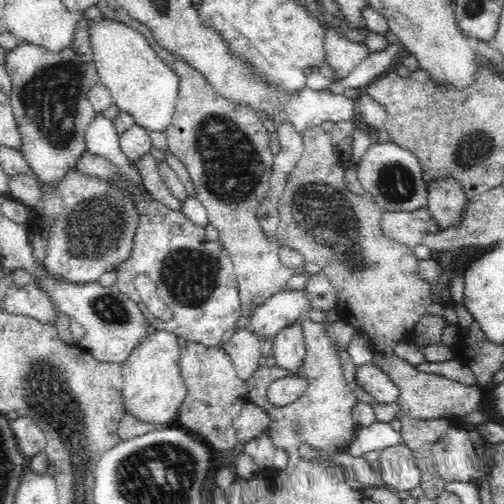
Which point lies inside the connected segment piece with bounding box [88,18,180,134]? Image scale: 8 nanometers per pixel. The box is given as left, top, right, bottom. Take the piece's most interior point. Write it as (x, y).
(141, 86)

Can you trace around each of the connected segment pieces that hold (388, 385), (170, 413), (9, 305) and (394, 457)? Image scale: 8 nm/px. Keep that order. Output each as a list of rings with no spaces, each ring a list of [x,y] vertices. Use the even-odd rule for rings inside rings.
[[[366,364],[366,366],[356,366],[356,374],[354,374],[354,382],[360,390],[364,390],[366,394],[372,396],[372,400],[376,400],[378,404],[390,404],[390,402],[398,402],[398,394],[400,390],[390,382],[390,378],[374,364]]]
[[[150,330],[150,336],[146,336],[138,348],[130,354],[130,358],[124,362],[124,412],[140,418],[142,422],[152,424],[172,424],[172,420],[178,418],[178,410],[182,402],[188,396],[188,388],[182,378],[182,354],[184,348],[180,348],[180,338],[176,338],[172,332],[166,330]]]
[[[30,284],[24,290],[10,290],[8,298],[4,302],[4,310],[10,314],[18,314],[18,316],[28,316],[28,318],[36,318],[44,324],[54,324],[54,312],[52,312],[52,300],[50,296],[38,286],[38,284]]]
[[[406,442],[380,452],[382,482],[390,492],[414,492],[422,488],[422,474],[414,452]]]

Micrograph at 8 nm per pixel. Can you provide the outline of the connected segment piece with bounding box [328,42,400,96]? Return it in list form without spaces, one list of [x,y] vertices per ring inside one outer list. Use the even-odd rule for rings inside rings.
[[[390,42],[384,50],[380,50],[380,52],[370,52],[370,54],[362,60],[362,64],[358,64],[358,66],[348,74],[348,78],[332,84],[328,90],[330,90],[332,94],[340,94],[340,96],[344,94],[346,88],[364,90],[366,86],[370,86],[372,82],[376,82],[378,78],[382,78],[382,76],[390,70],[392,62],[398,60],[398,46],[400,46],[400,44]]]

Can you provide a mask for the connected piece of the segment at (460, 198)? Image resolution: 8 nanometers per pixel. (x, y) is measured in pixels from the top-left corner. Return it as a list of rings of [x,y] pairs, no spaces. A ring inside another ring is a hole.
[[[440,178],[428,184],[428,212],[438,230],[458,228],[468,204],[466,190],[454,178]]]

